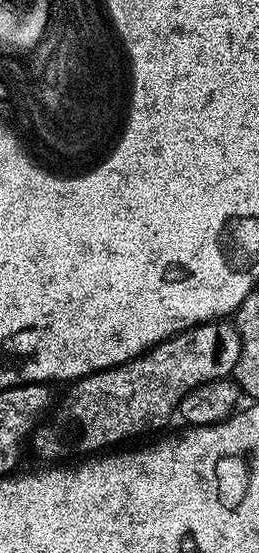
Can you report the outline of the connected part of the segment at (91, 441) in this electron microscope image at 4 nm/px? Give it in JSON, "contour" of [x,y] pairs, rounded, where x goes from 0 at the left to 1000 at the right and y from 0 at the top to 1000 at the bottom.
{"contour":[[[888,577],[803,579],[645,615],[595,622],[571,637],[517,644],[498,655],[444,665],[409,665],[320,680],[270,696],[274,718],[259,738],[274,743],[274,810],[290,817],[382,817],[429,810],[471,796],[544,788],[560,781],[598,781],[629,774],[680,750],[691,729],[749,700],[826,687],[873,687],[903,675],[915,647],[931,640],[923,595]]]}

